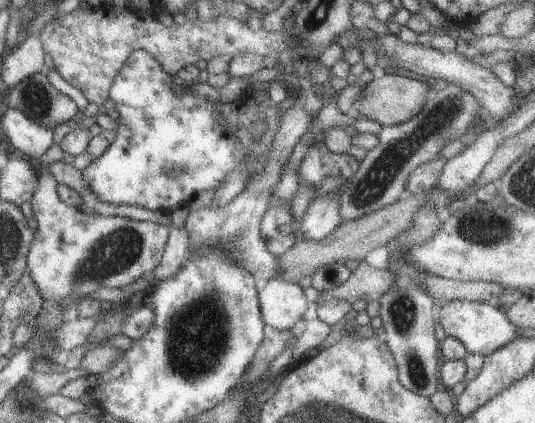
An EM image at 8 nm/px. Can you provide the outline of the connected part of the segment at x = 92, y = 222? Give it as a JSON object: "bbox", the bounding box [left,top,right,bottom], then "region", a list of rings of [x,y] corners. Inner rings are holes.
{"bbox":[25,166,171,300],"region":[[[49,166],[41,168],[43,174],[29,200],[33,206],[33,220],[37,222],[37,234],[33,234],[25,266],[43,300],[81,300],[97,286],[125,288],[159,266],[171,226],[119,216],[85,216],[59,202],[55,194],[57,182],[49,176],[47,168]]]}

